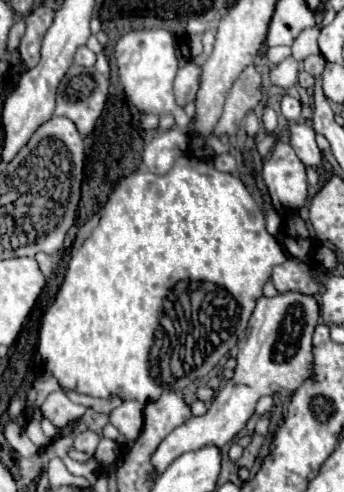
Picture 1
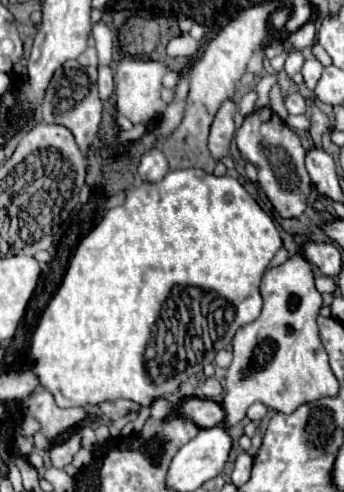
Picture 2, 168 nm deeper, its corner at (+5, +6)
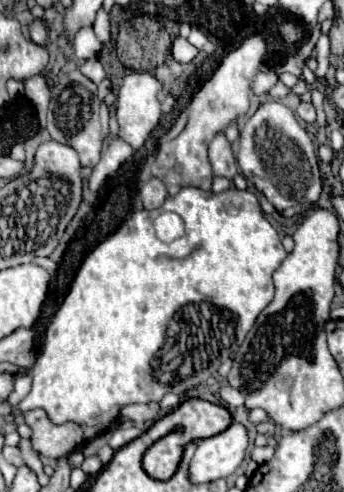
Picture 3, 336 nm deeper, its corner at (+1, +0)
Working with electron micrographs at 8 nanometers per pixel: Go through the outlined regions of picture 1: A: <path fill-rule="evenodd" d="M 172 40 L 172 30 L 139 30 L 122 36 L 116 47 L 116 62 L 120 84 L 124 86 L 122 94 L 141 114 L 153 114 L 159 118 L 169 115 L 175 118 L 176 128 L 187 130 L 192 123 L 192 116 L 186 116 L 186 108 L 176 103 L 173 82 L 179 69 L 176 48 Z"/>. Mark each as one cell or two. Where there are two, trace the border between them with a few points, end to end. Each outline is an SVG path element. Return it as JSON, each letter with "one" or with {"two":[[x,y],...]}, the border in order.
{"A":"one"}

